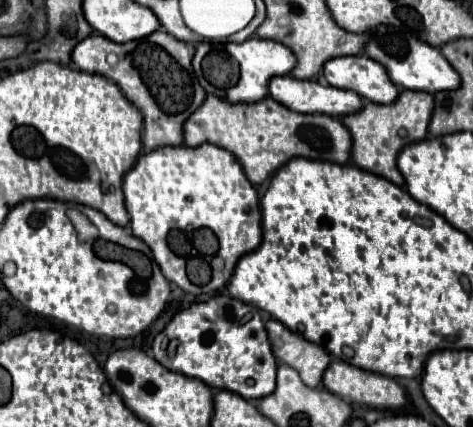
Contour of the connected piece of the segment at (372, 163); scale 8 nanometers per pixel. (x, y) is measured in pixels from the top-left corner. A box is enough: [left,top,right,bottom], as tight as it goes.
[343,89,433,187]

